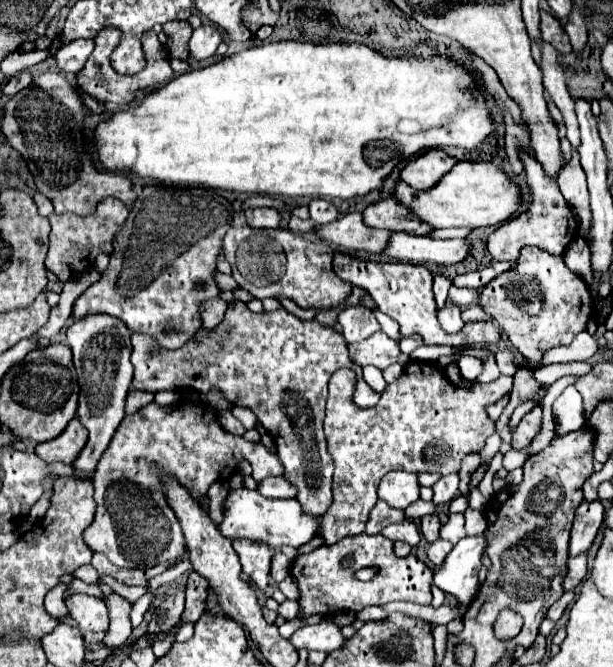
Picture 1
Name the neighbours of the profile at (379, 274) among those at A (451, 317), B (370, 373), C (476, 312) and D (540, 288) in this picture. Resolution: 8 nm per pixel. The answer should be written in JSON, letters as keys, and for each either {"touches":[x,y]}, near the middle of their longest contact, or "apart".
{"A":{"touches":[443,328]},"B":"apart","C":{"touches":[478,320]},"D":{"touches":[497,325]}}

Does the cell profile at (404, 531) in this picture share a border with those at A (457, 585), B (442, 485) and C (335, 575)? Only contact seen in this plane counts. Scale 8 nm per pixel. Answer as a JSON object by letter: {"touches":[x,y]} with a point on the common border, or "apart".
{"A":"apart","B":"apart","C":{"touches":[386,537]}}

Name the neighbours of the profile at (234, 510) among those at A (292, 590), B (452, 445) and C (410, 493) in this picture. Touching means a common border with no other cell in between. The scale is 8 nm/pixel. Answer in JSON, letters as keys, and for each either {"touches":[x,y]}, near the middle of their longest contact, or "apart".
{"A":"apart","B":{"touches":[319,526]},"C":"apart"}

